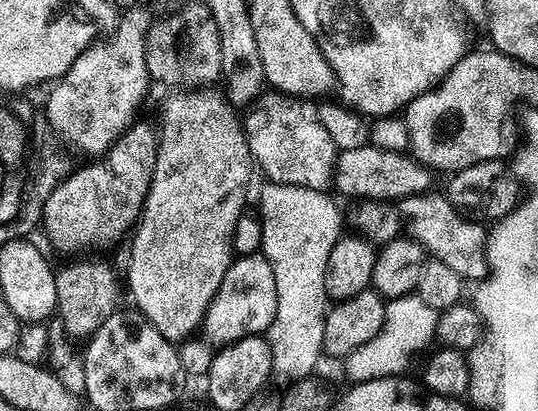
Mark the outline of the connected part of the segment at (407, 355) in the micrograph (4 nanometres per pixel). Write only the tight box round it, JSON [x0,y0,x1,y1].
[344,293,439,383]

